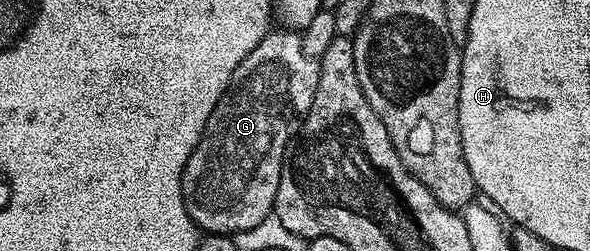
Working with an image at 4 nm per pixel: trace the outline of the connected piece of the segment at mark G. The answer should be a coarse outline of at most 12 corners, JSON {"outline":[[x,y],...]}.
{"outline":[[298,31],[239,63],[187,159],[204,233],[273,212],[318,63]]}

